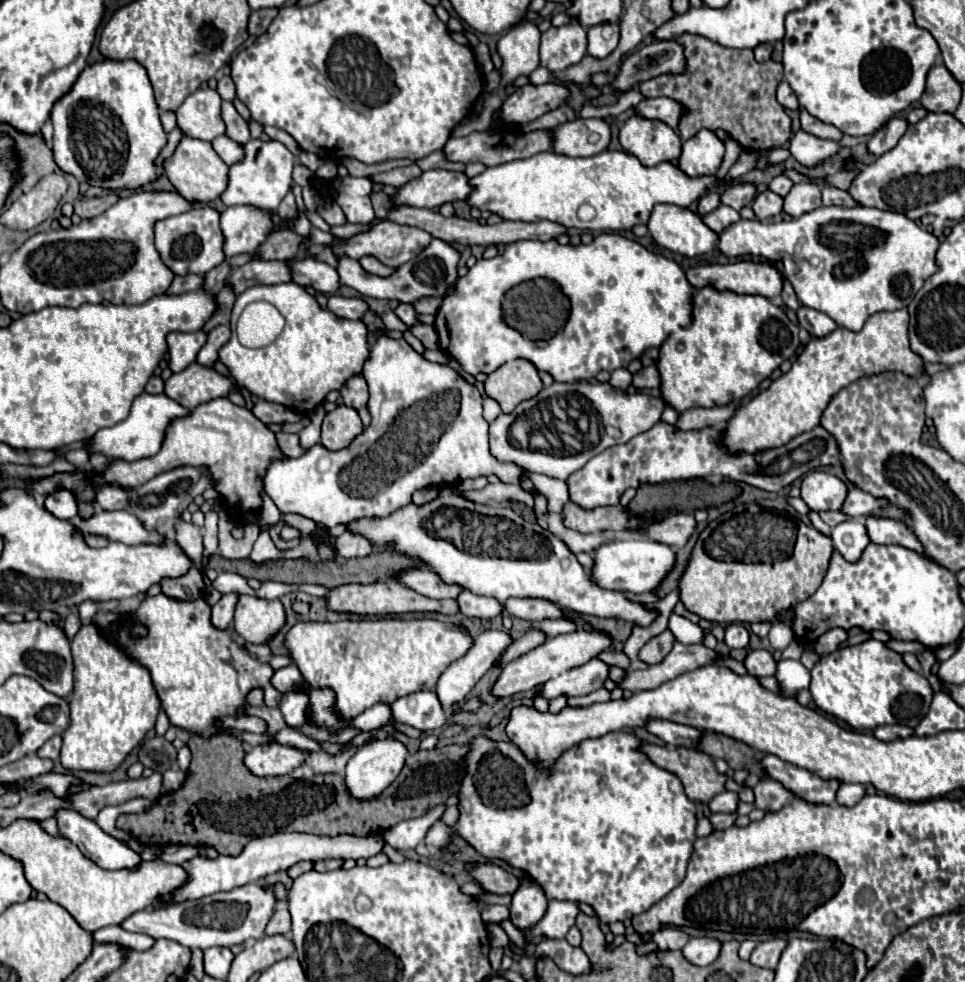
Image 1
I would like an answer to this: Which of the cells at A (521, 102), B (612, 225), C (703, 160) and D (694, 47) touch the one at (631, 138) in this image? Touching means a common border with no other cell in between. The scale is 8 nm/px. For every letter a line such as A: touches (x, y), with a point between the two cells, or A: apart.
A: apart
B: touches (645, 165)
C: touches (681, 150)
D: touches (678, 134)

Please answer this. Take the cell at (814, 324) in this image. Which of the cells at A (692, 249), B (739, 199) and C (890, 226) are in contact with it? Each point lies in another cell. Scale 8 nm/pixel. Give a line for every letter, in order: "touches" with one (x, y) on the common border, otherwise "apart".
A: apart
B: apart
C: touches (822, 313)

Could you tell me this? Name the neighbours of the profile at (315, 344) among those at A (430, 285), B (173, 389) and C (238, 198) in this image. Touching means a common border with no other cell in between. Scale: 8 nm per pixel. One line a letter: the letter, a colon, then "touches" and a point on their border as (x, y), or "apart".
A: apart
B: touches (234, 381)
C: apart

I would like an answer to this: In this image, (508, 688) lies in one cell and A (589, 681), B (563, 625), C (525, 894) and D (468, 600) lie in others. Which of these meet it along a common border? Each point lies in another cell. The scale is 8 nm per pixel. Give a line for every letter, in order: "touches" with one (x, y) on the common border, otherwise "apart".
A: touches (566, 671)
B: touches (561, 633)
C: apart
D: apart

